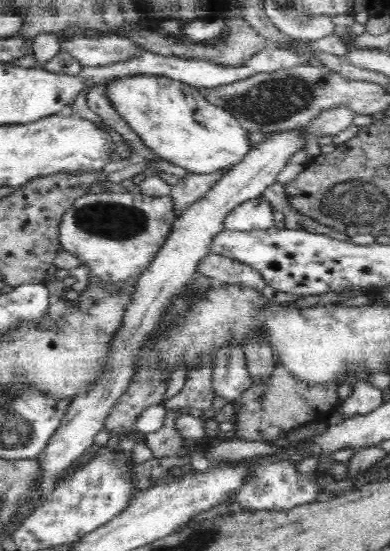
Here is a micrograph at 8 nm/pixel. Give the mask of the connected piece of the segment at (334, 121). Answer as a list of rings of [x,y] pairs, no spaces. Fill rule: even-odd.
[[[331,108],[321,112],[309,125],[306,126],[305,135],[307,142],[301,150],[313,154],[313,158],[319,154],[319,138],[323,136],[335,137],[345,128],[353,126],[359,114],[349,108]]]

